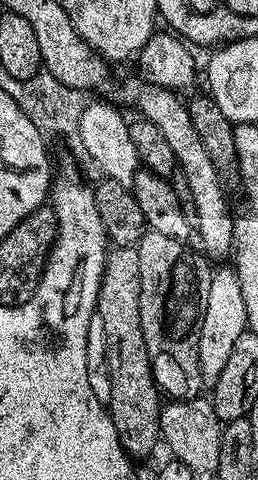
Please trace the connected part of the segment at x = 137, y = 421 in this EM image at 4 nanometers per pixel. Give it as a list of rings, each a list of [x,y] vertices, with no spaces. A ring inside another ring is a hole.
[[[121,246],[108,253],[97,312],[105,327],[105,356],[111,381],[111,419],[123,449],[132,459],[138,460],[155,445],[160,445],[161,391],[155,383],[149,352],[145,348],[145,336],[141,332],[141,264],[137,260],[137,249]]]

